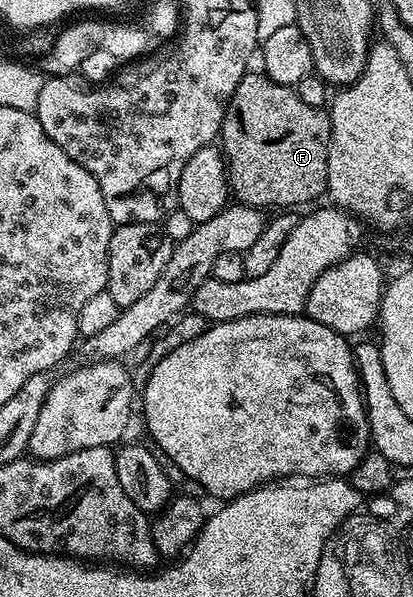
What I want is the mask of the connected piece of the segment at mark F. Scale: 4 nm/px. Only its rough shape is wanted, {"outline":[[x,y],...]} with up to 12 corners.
{"outline":[[262,72],[227,105],[234,201],[327,194],[331,116]]}

